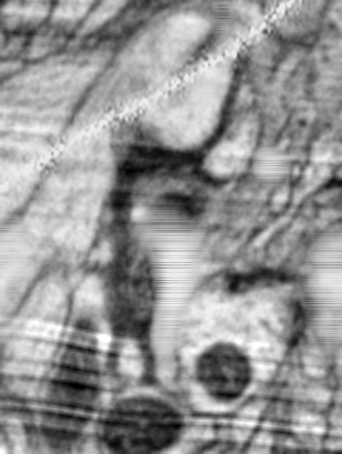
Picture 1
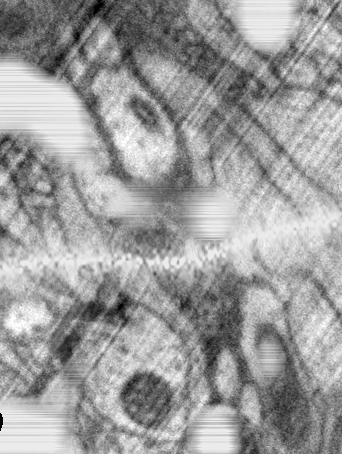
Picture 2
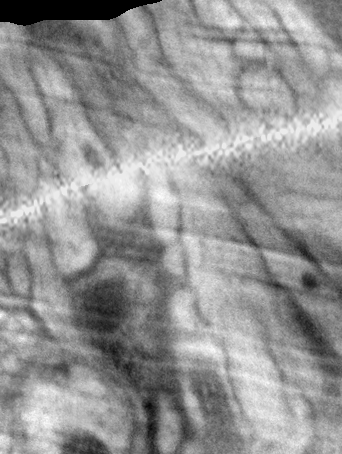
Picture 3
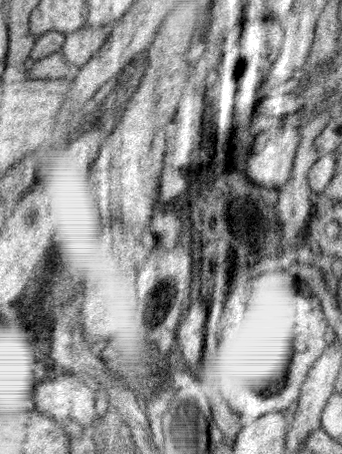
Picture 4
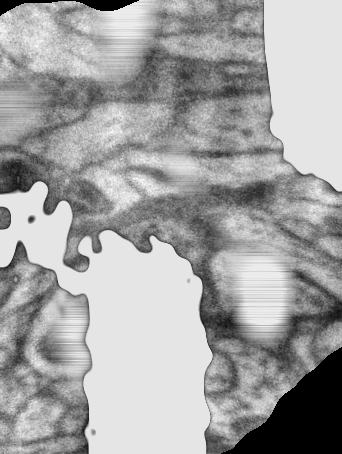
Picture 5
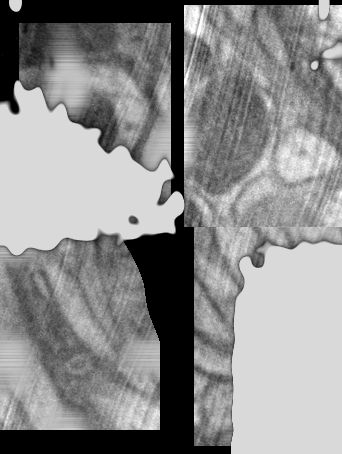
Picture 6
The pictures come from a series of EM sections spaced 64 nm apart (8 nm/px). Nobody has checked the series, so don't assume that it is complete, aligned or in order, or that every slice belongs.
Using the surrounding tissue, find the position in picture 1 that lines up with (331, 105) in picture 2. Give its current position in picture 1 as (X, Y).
(16, 78)

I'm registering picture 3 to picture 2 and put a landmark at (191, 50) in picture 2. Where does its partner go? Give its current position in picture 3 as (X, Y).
(141, 108)

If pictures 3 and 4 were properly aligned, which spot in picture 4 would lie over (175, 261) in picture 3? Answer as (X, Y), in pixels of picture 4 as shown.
(168, 185)

